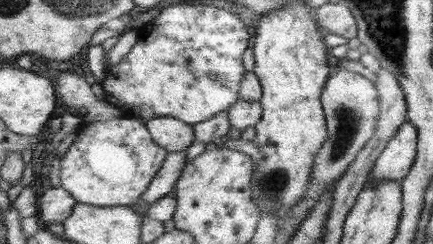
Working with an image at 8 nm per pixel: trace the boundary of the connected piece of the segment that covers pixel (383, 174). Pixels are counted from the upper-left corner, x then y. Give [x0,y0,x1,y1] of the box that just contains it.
[369,122,417,184]

